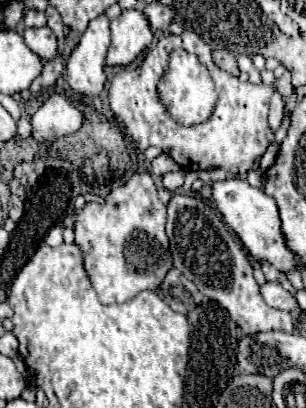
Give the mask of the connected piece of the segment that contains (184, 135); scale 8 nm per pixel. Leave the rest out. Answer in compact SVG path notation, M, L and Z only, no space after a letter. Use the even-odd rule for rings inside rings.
M184 31L182 35L162 35L158 43L148 49L136 67L122 67L120 73L114 75L110 89L108 89L108 101L114 117L124 125L126 135L130 135L140 151L146 151L148 147L160 147L166 155L170 155L184 171L204 171L214 167L224 167L232 175L246 175L248 169L254 165L256 159L264 155L268 145L274 141L274 133L268 129L268 107L270 99L276 91L276 81L272 85L252 85L242 83L238 77L222 71L212 61L212 49L200 35L194 31ZM174 47L182 47L190 53L194 53L206 69L212 73L212 79L216 83L218 91L218 103L214 107L212 119L196 125L196 127L180 127L176 125L164 111L164 105L156 99L156 83L160 75L166 69L168 53Z

